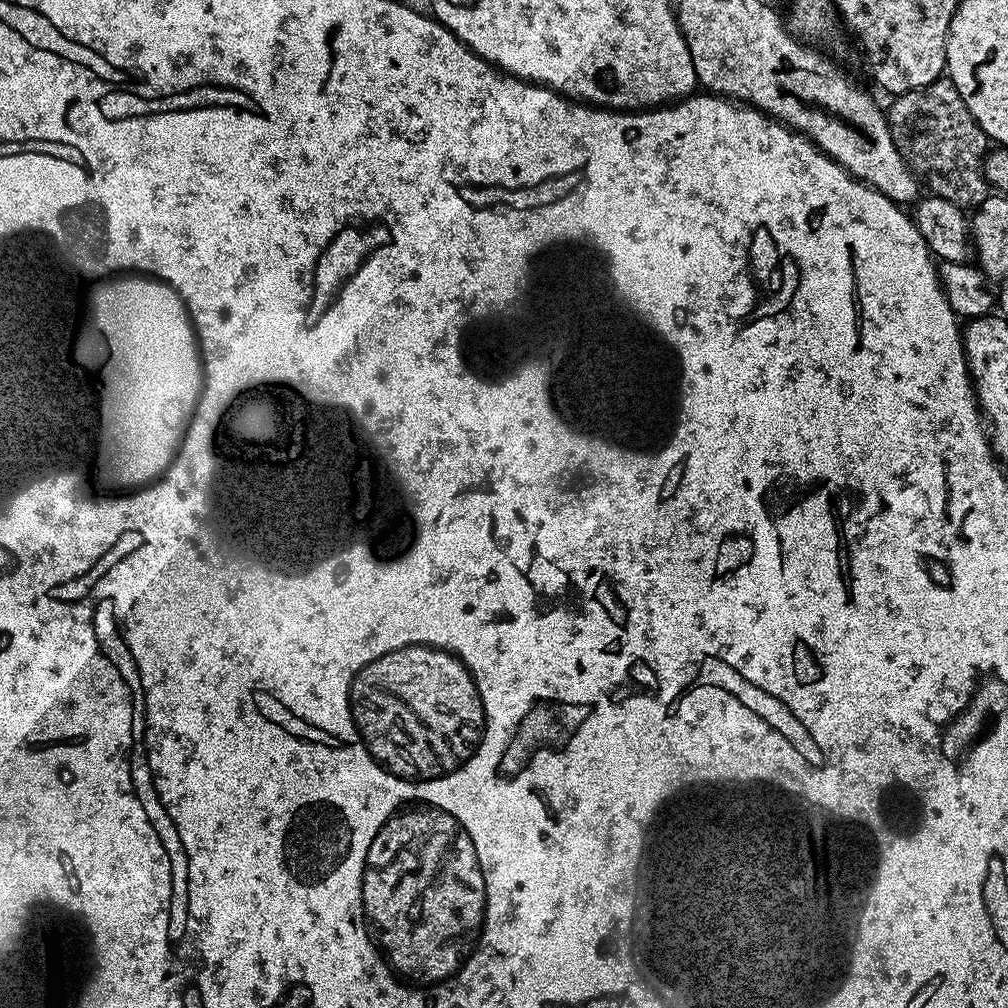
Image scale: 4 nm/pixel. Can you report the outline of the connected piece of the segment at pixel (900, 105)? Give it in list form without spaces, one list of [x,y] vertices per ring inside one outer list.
[[[943,76],[930,86],[901,92],[893,100],[896,101],[892,105],[887,105],[886,115],[894,146],[920,177],[923,187],[965,212],[979,208],[990,194],[983,170],[990,141],[970,114],[953,80]]]

